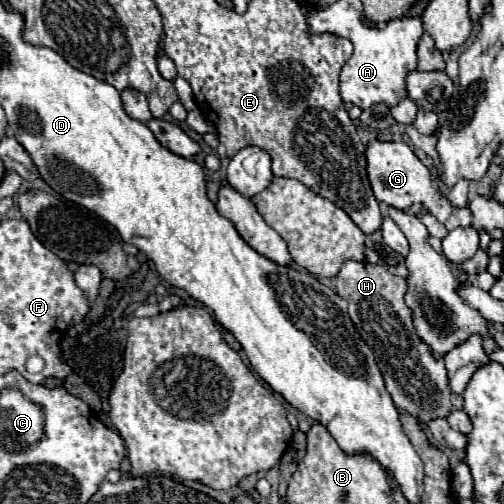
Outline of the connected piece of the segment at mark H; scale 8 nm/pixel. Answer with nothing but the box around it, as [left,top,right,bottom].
[336,261,452,423]

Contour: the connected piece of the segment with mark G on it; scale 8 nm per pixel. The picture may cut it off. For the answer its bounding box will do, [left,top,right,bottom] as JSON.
[366,141,472,229]

